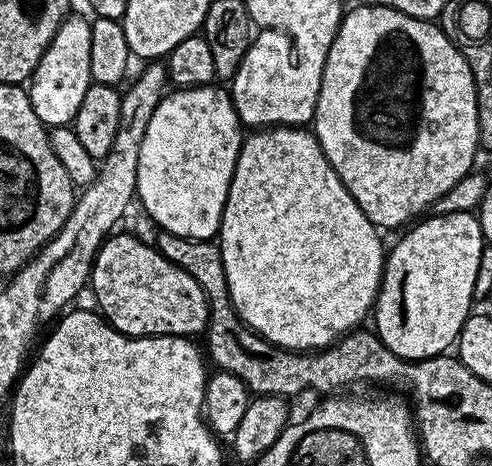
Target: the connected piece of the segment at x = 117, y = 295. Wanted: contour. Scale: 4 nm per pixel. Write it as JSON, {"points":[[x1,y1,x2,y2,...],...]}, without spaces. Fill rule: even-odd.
{"points":[[112,234,105,239,96,252,92,263,90,292,96,295,95,307,99,315,107,320,124,336,182,336,196,338,208,326,208,296,204,287,186,270,170,262,160,253,159,248,139,240,136,236,116,236]]}

